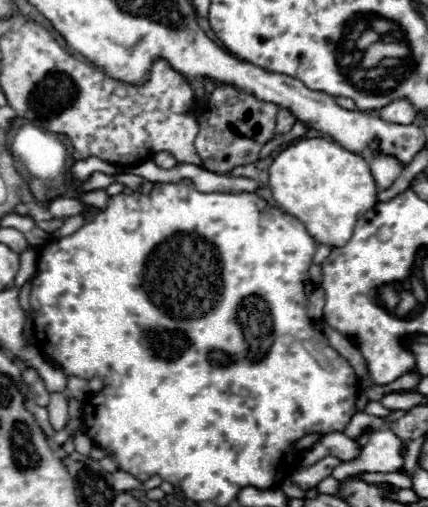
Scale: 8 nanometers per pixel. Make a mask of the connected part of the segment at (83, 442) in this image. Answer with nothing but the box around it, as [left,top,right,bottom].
[74,432,92,456]

